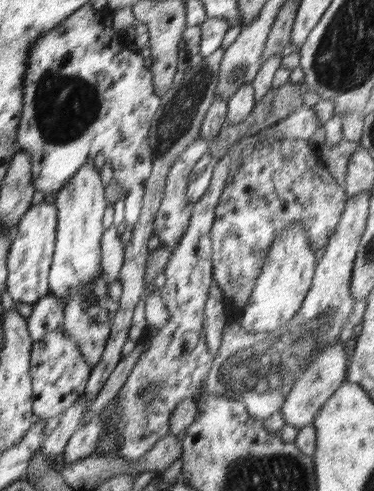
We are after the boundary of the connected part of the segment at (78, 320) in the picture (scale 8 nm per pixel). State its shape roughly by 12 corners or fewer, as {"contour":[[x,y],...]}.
{"contour":[[77,296],[61,328],[92,370],[110,336],[111,319],[95,322]]}

